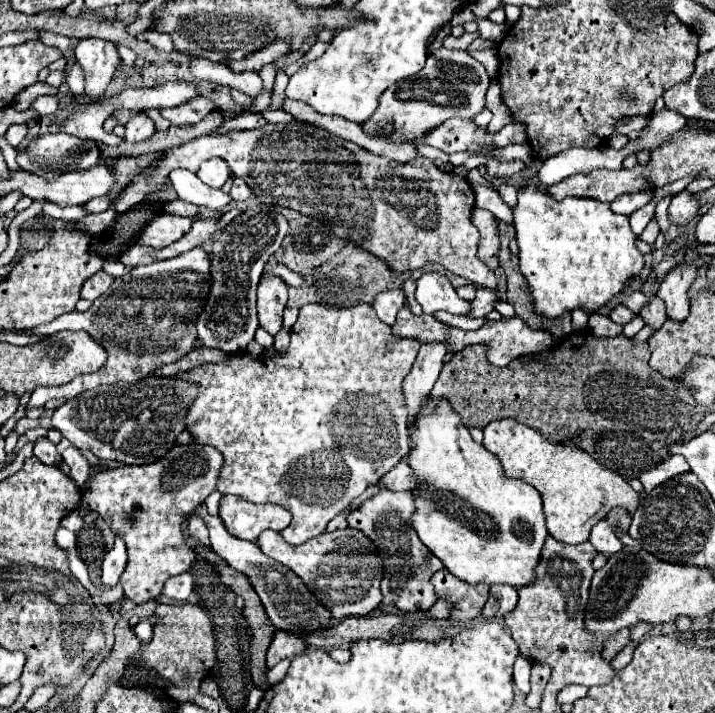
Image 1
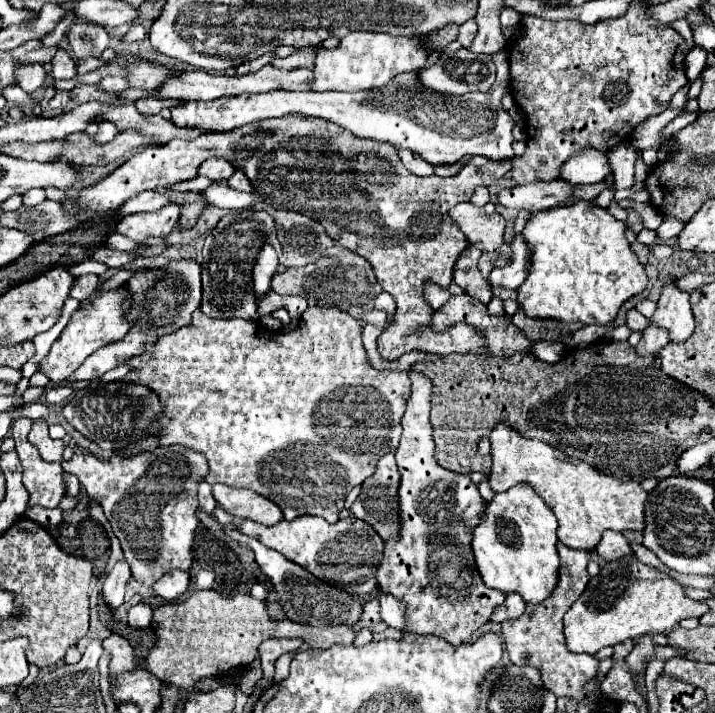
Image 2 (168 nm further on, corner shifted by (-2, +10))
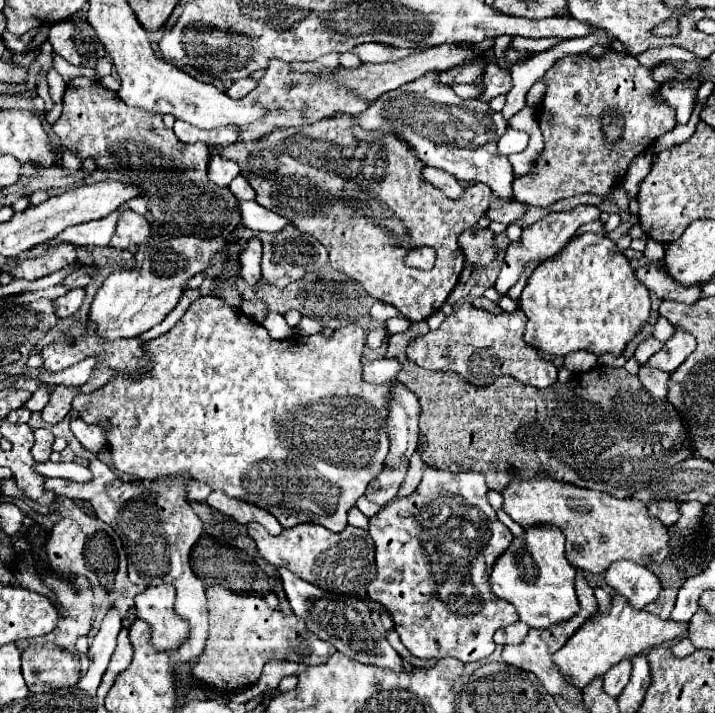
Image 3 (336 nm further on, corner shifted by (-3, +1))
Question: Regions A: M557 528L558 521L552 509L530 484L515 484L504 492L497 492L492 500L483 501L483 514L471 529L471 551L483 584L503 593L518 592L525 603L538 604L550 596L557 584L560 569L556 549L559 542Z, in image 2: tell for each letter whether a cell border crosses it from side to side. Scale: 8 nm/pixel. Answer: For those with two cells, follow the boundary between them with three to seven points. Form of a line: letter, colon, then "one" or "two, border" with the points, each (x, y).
A: one

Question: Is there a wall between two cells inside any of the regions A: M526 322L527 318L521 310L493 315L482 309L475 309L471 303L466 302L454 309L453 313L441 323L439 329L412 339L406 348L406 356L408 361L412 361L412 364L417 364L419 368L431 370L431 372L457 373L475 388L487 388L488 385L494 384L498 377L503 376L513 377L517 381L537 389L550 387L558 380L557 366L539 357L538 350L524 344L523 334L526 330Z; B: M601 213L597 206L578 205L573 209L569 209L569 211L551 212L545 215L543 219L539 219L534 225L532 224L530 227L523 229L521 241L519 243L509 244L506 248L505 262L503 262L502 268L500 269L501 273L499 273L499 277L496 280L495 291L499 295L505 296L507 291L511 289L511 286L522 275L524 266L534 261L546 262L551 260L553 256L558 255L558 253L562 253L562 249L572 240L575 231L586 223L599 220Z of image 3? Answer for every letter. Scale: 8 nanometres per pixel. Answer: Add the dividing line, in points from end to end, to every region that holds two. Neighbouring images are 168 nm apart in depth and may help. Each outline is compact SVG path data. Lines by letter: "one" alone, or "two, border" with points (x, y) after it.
A: one
B: one

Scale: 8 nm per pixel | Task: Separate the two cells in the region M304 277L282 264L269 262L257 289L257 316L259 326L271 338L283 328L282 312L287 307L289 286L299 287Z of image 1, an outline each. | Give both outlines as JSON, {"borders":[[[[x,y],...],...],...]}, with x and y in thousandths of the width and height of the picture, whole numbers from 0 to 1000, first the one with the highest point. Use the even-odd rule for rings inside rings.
{"borders":[[[[376,367],[372,370],[369,383],[380,383],[387,386],[390,390],[394,390],[394,394],[400,400],[418,403],[421,397],[425,397],[425,388],[418,386],[414,381],[403,377],[394,370]]],[[[368,383],[359,405],[359,443],[362,457],[379,474],[396,460],[394,438],[401,431],[403,404],[394,390],[380,383]]]]}

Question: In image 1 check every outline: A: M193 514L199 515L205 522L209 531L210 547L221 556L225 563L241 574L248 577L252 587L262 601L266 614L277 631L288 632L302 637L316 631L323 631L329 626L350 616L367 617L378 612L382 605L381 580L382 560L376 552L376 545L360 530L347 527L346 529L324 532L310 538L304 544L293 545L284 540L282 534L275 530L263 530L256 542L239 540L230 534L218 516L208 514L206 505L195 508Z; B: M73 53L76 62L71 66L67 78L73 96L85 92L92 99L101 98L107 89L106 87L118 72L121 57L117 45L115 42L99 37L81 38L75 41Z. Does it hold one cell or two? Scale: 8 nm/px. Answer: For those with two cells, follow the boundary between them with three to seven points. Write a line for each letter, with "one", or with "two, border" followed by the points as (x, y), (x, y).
A: two, border (254, 543), (264, 553), (289, 567), (319, 601), (329, 609), (329, 612), (335, 619)
B: two, border (75, 63), (82, 73), (83, 91)

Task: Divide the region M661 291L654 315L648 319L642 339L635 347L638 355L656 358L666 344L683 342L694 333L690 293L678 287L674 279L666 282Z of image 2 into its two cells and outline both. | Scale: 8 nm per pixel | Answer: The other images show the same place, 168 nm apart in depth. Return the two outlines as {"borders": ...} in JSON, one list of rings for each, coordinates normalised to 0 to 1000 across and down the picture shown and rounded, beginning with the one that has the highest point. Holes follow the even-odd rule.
{"borders":[[[[943,391],[926,401],[923,421],[912,447],[931,460],[936,477],[955,480],[971,467],[972,447],[965,426],[965,411],[952,405]]],[[[906,447],[903,461],[898,467],[898,475],[890,484],[888,491],[892,498],[917,502],[922,489],[937,480],[936,466],[931,464],[931,460],[915,454],[913,447]]]]}

